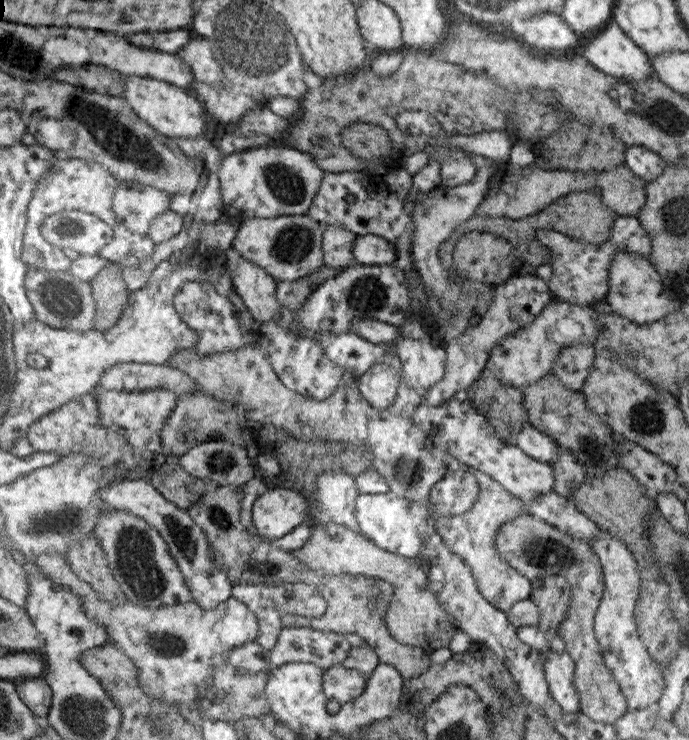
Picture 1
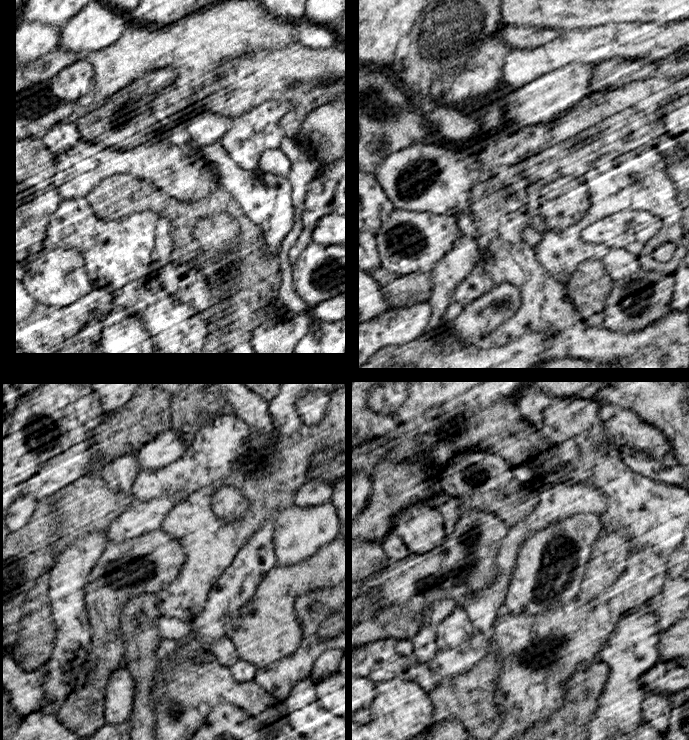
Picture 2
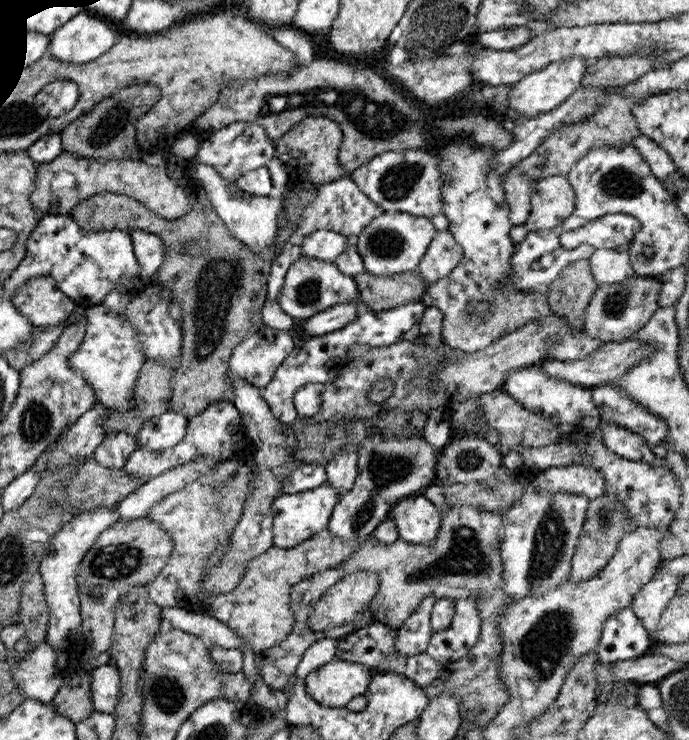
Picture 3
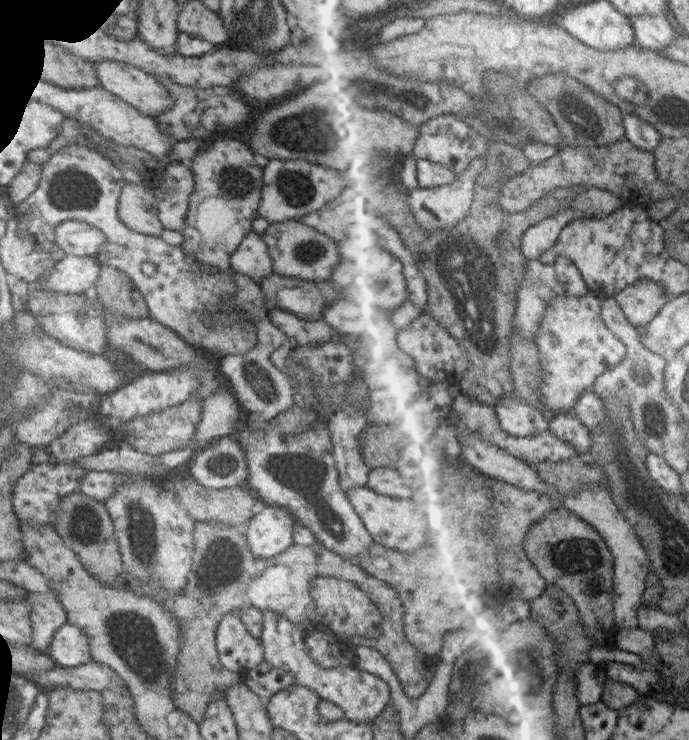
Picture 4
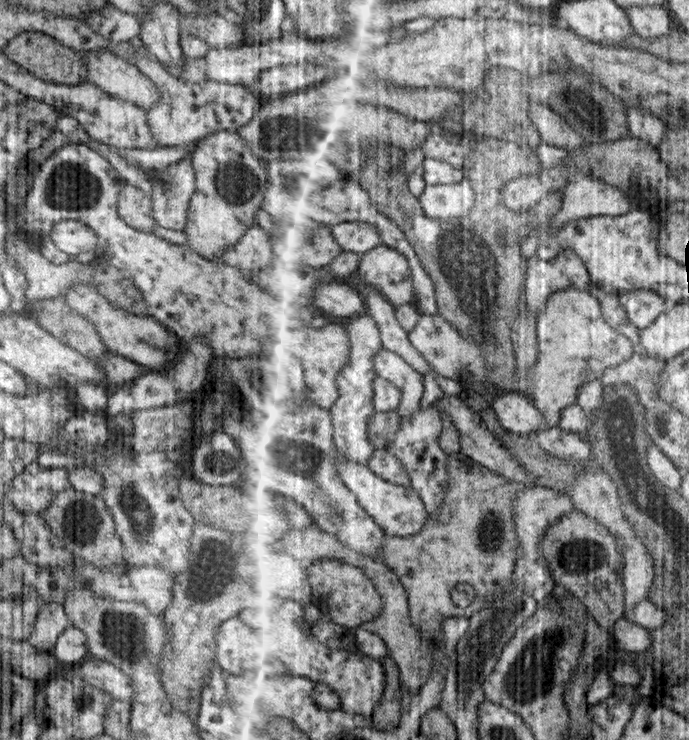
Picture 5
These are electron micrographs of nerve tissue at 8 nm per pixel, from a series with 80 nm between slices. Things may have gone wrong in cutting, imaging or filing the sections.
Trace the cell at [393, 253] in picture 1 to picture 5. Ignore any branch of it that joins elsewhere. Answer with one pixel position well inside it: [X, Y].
[358, 238]

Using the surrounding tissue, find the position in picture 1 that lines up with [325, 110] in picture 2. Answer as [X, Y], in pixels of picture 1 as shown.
[378, 128]

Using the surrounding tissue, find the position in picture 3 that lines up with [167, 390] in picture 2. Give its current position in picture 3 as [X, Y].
[164, 377]

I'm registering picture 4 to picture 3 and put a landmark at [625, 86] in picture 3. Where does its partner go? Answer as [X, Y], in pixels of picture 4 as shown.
[65, 94]

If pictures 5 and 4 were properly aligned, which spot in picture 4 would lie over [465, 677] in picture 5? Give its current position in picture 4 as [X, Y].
[467, 691]

